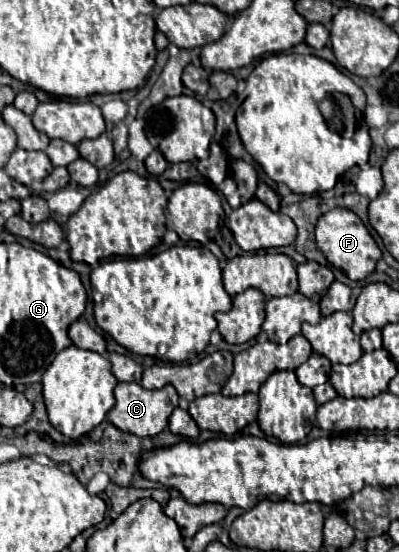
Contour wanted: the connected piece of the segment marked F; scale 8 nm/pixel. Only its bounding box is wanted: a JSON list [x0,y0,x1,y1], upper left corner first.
[316,207,382,281]

